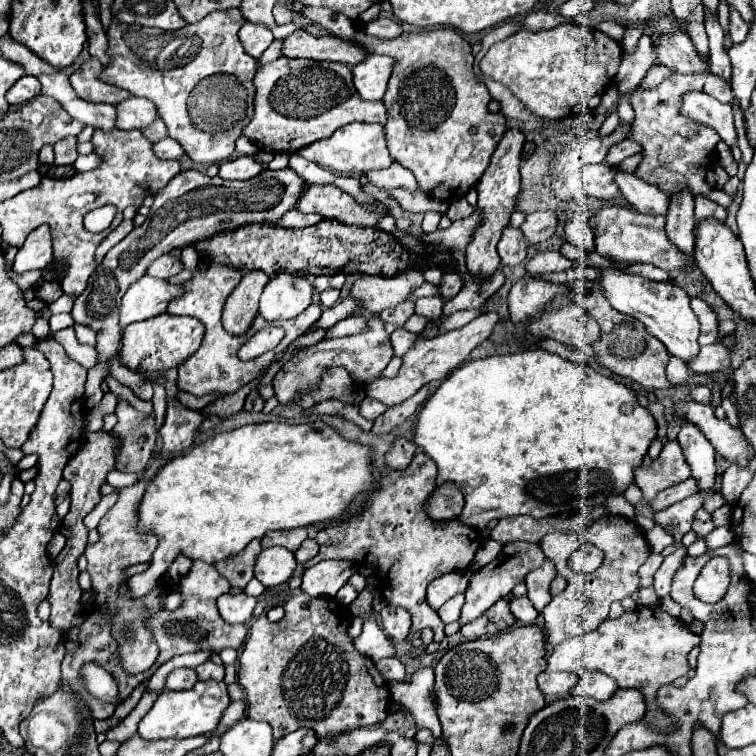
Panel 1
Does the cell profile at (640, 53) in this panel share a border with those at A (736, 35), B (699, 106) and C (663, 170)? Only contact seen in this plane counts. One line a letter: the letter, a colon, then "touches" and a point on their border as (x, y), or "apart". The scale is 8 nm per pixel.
A: apart
B: apart
C: touches (632, 106)

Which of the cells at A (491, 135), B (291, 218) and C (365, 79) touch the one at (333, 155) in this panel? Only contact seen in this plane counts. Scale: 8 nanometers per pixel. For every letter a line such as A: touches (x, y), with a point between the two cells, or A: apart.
A: touches (387, 144)
B: apart
C: apart

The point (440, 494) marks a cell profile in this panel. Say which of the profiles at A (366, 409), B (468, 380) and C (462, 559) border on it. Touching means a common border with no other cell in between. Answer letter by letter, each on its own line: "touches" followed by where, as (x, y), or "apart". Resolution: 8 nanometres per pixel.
A: apart
B: touches (459, 491)
C: touches (427, 502)

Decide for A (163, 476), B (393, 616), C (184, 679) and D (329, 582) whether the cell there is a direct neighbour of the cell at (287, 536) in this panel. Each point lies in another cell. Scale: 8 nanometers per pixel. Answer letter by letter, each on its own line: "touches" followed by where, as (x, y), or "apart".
A: touches (282, 529)
B: apart
C: apart
D: apart

